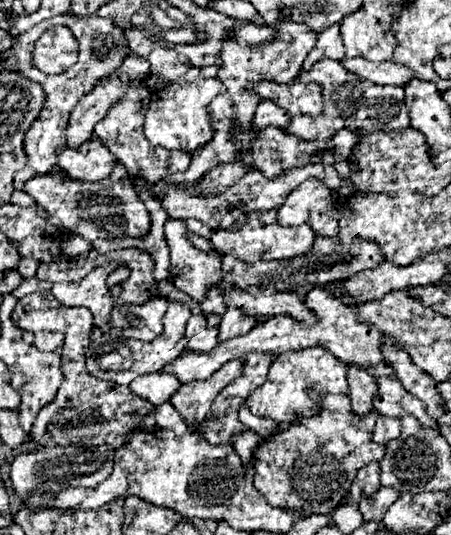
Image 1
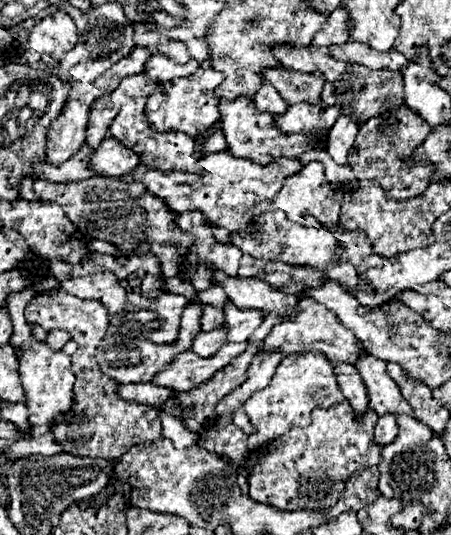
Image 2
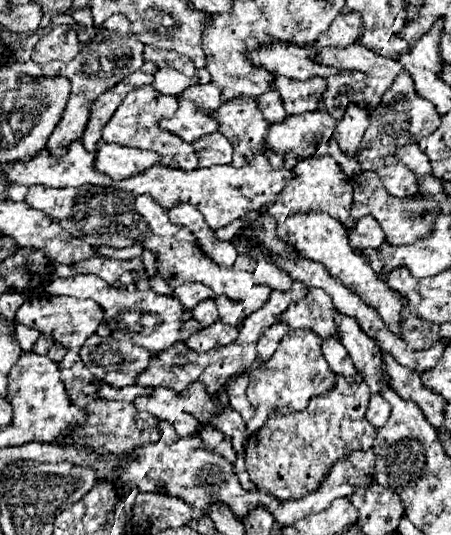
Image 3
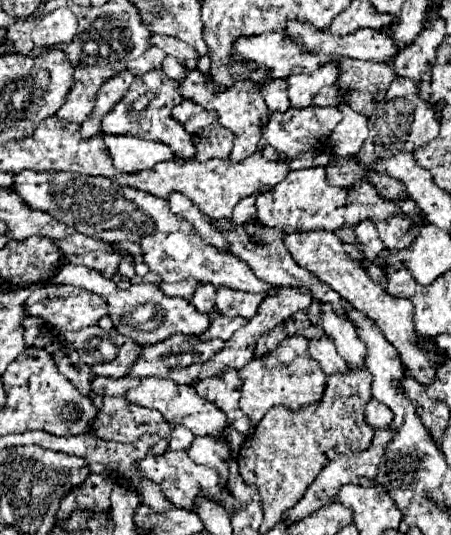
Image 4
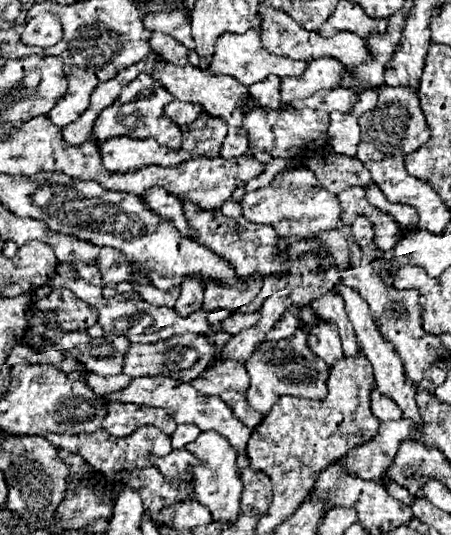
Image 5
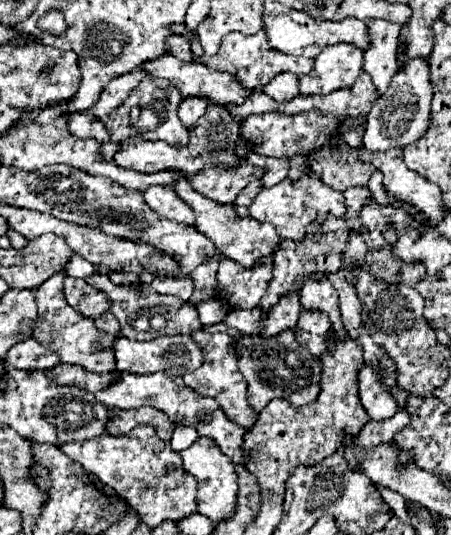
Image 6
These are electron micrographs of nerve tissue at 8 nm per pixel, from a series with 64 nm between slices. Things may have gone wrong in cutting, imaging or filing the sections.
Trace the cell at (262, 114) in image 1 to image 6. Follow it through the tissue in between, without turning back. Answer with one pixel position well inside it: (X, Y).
(282, 88)

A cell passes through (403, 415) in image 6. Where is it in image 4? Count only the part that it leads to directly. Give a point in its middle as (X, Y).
(357, 468)

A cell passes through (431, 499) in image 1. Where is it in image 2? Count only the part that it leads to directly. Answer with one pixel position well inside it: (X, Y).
(410, 519)

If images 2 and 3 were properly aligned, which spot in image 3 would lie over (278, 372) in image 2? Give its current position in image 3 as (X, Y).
(278, 356)

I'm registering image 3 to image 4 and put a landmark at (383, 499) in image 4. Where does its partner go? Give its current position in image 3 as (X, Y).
(385, 493)

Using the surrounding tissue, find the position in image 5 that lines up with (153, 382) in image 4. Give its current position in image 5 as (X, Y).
(155, 382)

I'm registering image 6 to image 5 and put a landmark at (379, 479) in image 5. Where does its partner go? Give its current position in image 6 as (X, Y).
(368, 480)

